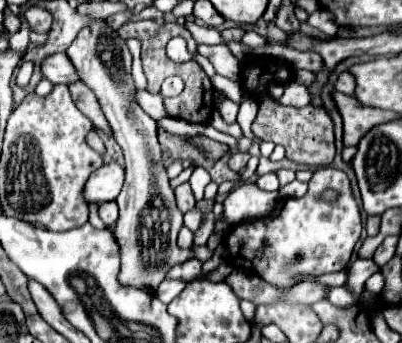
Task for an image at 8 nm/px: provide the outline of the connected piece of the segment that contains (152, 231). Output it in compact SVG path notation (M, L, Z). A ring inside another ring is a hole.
M91 19L77 39L67 49L69 59L77 67L81 81L93 89L101 109L113 129L113 139L121 145L125 155L125 185L117 197L119 221L115 237L121 245L121 273L119 281L141 287L151 293L157 291L165 273L175 265L169 257L177 233L183 227L183 213L175 205L175 195L169 189L169 177L163 167L163 155L157 141L157 123L135 101L135 85L131 79L131 53L125 41L105 19ZM169 221L169 233L167 233Z

